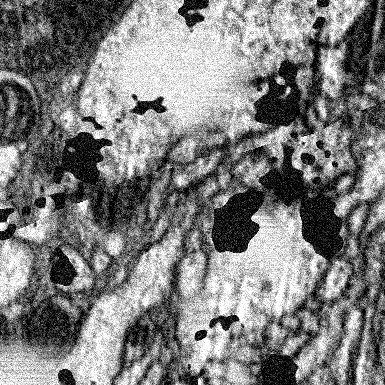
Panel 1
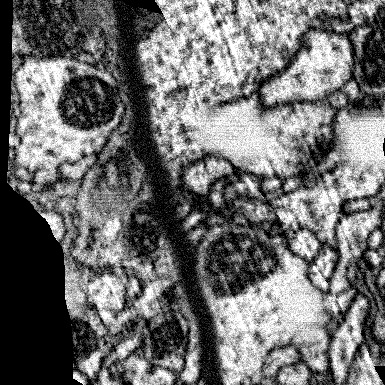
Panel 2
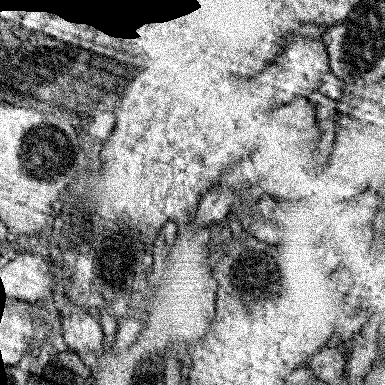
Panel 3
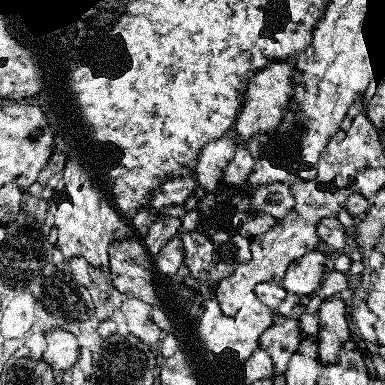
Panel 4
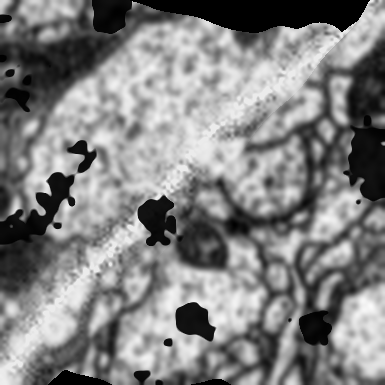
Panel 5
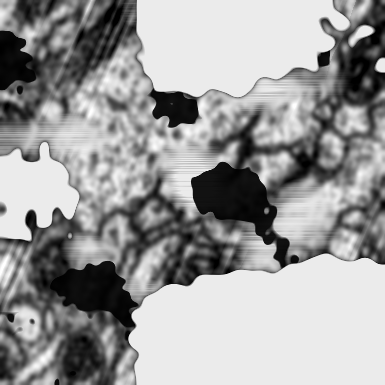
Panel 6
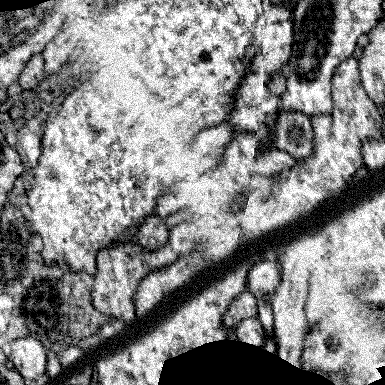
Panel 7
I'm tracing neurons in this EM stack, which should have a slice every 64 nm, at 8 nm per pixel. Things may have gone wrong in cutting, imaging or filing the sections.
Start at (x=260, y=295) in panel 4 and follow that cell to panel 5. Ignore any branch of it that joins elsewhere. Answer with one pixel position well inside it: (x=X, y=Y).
(x=278, y=281)

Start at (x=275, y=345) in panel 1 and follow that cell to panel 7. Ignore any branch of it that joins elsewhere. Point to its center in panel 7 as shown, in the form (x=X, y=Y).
(x=245, y=307)

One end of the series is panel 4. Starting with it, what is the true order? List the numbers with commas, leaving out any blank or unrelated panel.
4, 7, 6, 2, 3, 5, 1

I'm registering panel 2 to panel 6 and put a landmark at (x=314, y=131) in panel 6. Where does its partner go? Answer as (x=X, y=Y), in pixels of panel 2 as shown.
(x=328, y=118)

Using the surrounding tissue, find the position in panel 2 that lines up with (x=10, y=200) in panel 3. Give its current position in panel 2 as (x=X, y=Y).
(x=40, y=149)

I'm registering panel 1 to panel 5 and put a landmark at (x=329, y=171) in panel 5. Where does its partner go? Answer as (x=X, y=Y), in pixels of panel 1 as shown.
(x=368, y=130)

